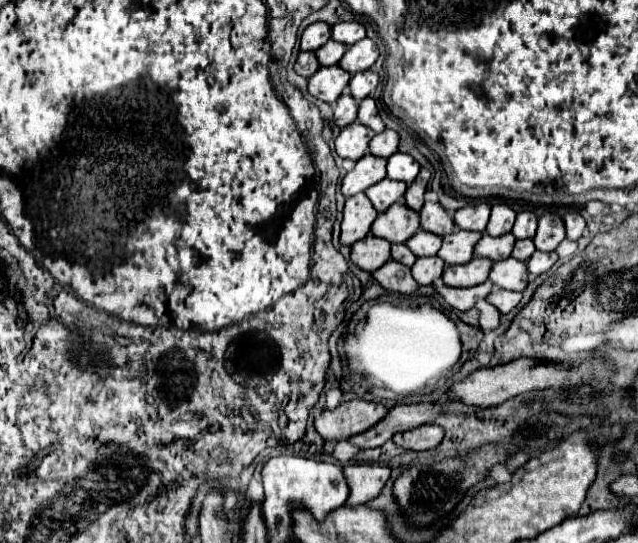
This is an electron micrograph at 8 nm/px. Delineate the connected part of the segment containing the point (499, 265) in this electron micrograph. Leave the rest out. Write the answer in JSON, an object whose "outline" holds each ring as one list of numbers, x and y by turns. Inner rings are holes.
{"outline":[[513,257,505,261,495,261,489,273,489,279,493,285,509,291,523,291,529,283,529,273,523,261,517,261]]}

